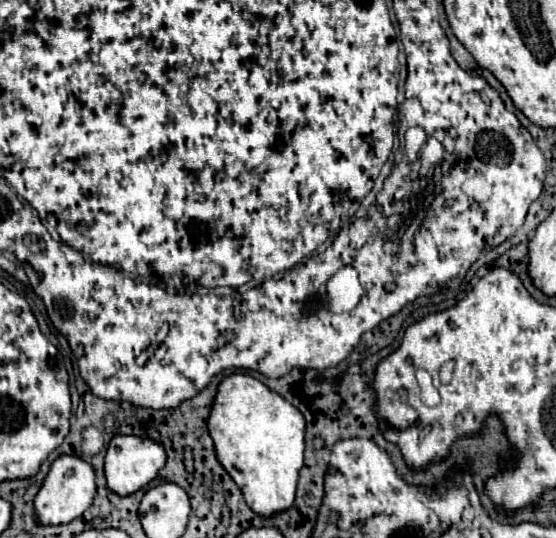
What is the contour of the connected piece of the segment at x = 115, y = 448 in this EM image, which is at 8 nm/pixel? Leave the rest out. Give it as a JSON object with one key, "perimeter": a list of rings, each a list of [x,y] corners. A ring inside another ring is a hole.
{"perimeter":[[[117,435],[111,439],[105,455],[107,487],[121,497],[131,495],[141,487],[145,487],[147,483],[151,483],[163,465],[165,465],[165,453],[159,443],[141,437],[131,437],[131,435]]]}

